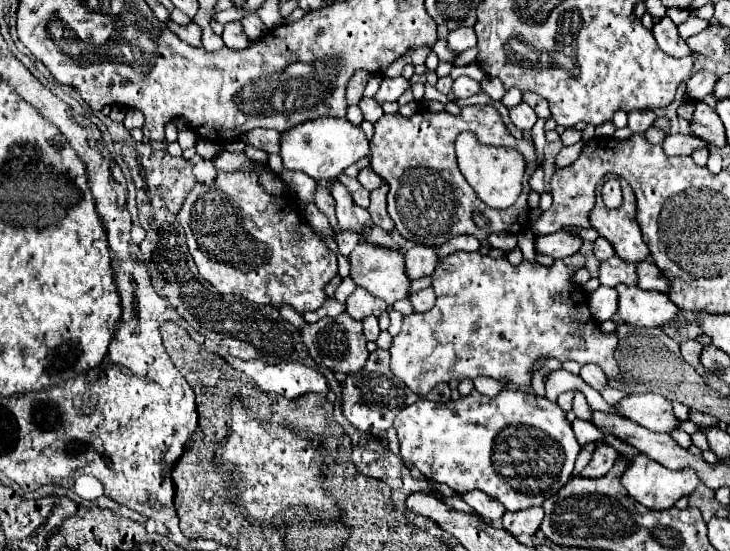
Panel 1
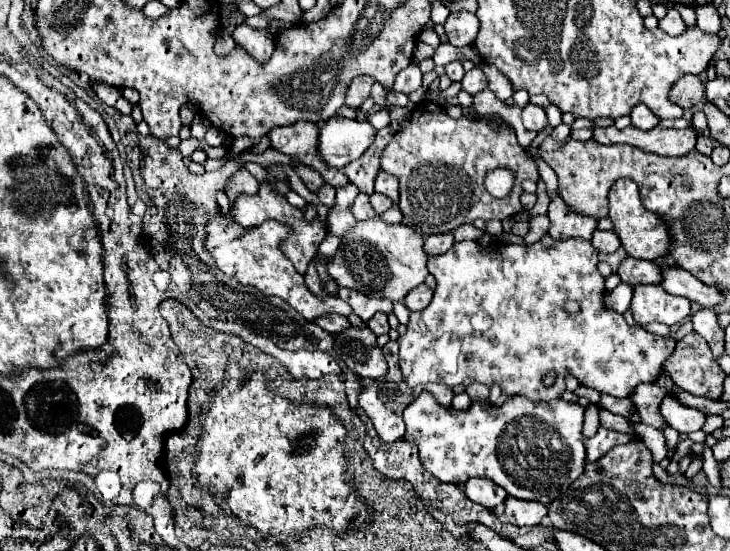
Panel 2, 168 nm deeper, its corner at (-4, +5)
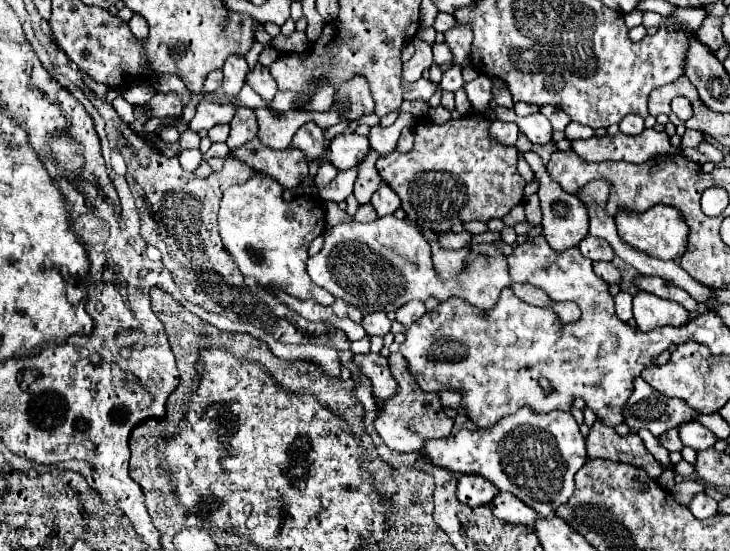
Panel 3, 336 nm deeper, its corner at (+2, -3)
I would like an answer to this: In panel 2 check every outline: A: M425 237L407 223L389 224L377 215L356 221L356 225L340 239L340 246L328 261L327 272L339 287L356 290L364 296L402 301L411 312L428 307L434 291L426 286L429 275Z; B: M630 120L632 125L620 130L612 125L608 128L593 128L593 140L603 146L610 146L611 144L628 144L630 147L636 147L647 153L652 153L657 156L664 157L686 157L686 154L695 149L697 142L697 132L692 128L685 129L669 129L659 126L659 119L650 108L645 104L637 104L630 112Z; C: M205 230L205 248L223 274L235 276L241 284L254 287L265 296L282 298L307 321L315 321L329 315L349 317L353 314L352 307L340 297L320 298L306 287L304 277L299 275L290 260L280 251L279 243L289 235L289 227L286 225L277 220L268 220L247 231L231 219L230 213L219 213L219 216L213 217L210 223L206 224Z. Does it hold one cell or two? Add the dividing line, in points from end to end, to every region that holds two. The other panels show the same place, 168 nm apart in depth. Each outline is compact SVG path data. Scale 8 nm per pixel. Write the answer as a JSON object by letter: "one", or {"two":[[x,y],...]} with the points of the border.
{"A":{"two":[[424,283],[416,286],[403,301]]},"B":{"two":[[630,125],[640,129],[649,129],[657,125]]},"C":"one"}

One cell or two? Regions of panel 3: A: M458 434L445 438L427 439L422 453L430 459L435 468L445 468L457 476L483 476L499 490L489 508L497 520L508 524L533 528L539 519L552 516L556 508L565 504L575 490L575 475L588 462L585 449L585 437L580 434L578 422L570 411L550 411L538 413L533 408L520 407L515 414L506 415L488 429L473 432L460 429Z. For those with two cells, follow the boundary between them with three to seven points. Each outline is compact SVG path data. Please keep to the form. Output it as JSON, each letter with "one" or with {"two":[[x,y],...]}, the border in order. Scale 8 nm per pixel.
{"A":{"two":[[499,492],[508,491],[518,499],[521,499],[539,518]]}}

